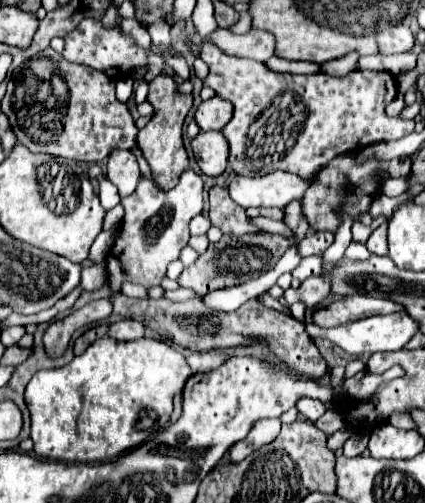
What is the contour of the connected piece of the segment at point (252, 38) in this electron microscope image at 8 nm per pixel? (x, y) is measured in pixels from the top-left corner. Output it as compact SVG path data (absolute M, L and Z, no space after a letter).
M216 29L214 37L210 37L214 45L218 45L226 55L266 61L274 53L274 37L266 31L250 29L246 35L234 35L228 29Z

